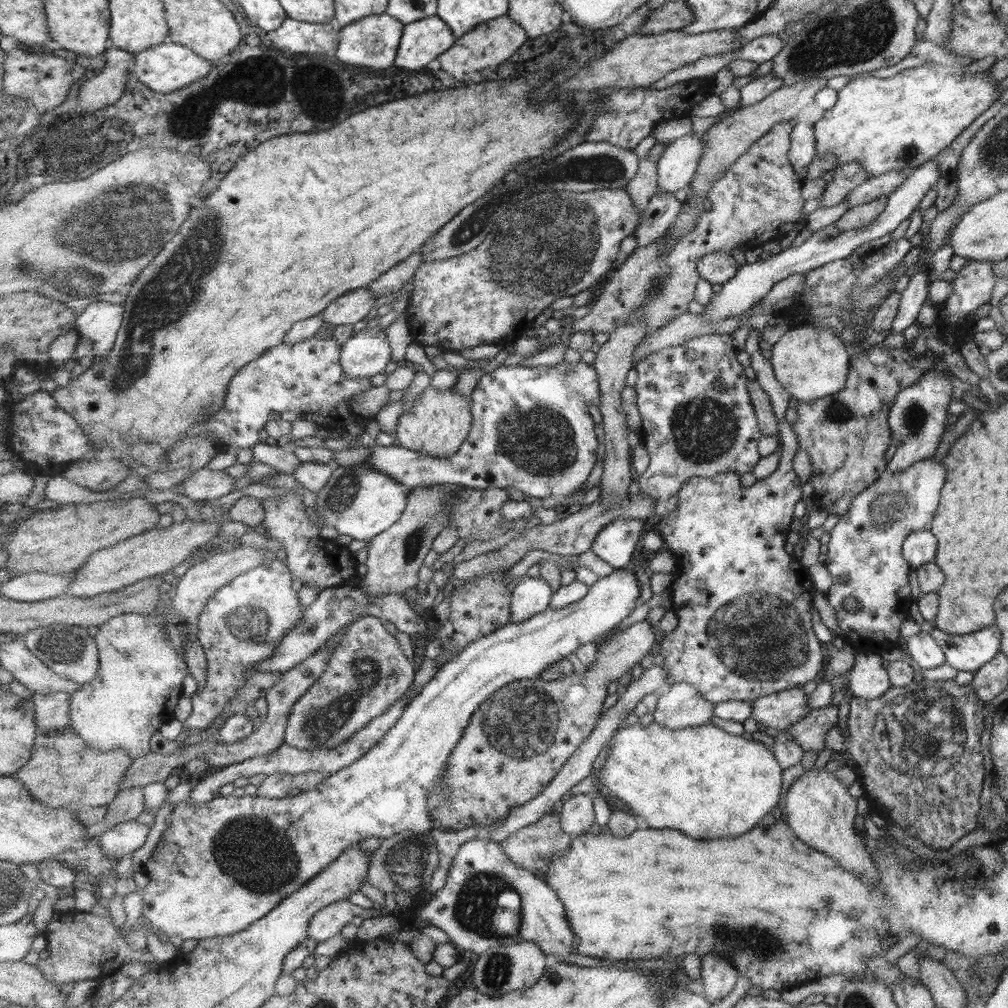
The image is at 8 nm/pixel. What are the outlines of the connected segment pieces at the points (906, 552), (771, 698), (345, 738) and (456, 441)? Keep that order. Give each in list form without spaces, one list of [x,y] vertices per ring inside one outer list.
[[[928,528],[912,531],[903,540],[900,554],[911,569],[917,571],[936,556],[936,538],[928,532]]]
[[[792,688],[751,701],[752,718],[766,727],[785,730],[800,721],[810,709],[803,688]]]
[[[368,615],[360,618],[346,629],[344,642],[340,641],[340,647],[336,647],[336,651],[332,653],[326,672],[292,708],[286,739],[290,746],[312,751],[338,748],[350,741],[356,732],[360,732],[368,724],[372,724],[376,718],[387,714],[395,702],[403,700],[404,696],[413,688],[419,670],[416,670],[416,665],[410,662],[398,636],[392,634],[384,626],[384,623],[383,619]]]
[[[456,384],[447,390],[437,390],[430,385],[414,403],[414,409],[399,417],[397,426],[399,445],[439,458],[457,454],[468,441],[475,424],[472,404],[474,404],[472,396],[460,394]]]

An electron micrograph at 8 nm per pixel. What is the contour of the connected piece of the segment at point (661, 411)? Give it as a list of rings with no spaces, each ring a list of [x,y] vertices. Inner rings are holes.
[[[724,333],[722,336],[718,336],[718,334],[705,334],[693,338],[683,345],[664,348],[664,350],[660,350],[660,352],[650,354],[646,360],[642,360],[642,362],[636,366],[636,369],[639,372],[639,379],[635,387],[638,391],[640,412],[643,416],[643,431],[641,436],[651,455],[650,469],[640,478],[641,492],[656,505],[657,519],[668,518],[668,516],[672,516],[674,512],[678,512],[678,508],[680,508],[682,503],[681,492],[690,478],[697,476],[714,477],[720,473],[724,473],[724,471],[736,471],[736,473],[744,474],[755,470],[755,467],[759,465],[758,460],[761,458],[760,454],[758,454],[758,440],[760,440],[763,435],[760,433],[760,430],[758,430],[758,416],[755,414],[755,406],[752,403],[751,392],[748,391],[746,376],[744,376],[744,372],[742,372],[742,366],[740,366],[738,360],[736,360],[736,350],[732,348],[732,340],[730,340],[728,333]],[[688,350],[694,350],[696,352],[695,360],[690,360],[690,358],[688,358]],[[718,379],[722,379],[722,381],[726,383],[726,390],[724,390],[724,392],[714,390],[714,381]]]

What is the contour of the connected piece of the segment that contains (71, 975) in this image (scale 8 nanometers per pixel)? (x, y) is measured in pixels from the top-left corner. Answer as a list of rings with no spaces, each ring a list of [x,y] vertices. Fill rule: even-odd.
[[[59,911],[47,926],[44,936],[48,941],[50,958],[39,961],[39,968],[46,974],[50,982],[58,985],[70,982],[94,980],[100,976],[107,978],[114,975],[129,961],[143,961],[153,963],[154,971],[163,969],[166,964],[157,964],[154,956],[143,951],[136,951],[122,936],[120,928],[114,926],[112,918],[98,916],[90,912]]]

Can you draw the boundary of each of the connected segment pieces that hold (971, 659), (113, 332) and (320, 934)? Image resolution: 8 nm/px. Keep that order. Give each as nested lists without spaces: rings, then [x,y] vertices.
[[[996,624],[966,634],[948,634],[933,625],[930,634],[944,651],[945,662],[959,671],[974,673],[1000,653],[1001,632]]]
[[[96,301],[81,308],[78,329],[81,336],[94,340],[95,356],[102,358],[114,350],[125,319],[125,306]]]
[[[350,899],[323,908],[310,922],[309,938],[319,943],[339,936],[356,916],[361,917],[362,914],[366,914],[364,909],[351,902]]]

